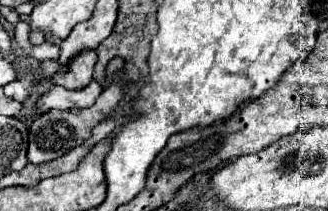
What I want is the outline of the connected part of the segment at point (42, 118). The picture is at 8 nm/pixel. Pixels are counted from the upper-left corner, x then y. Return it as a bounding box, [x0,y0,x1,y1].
[27,81,121,163]

